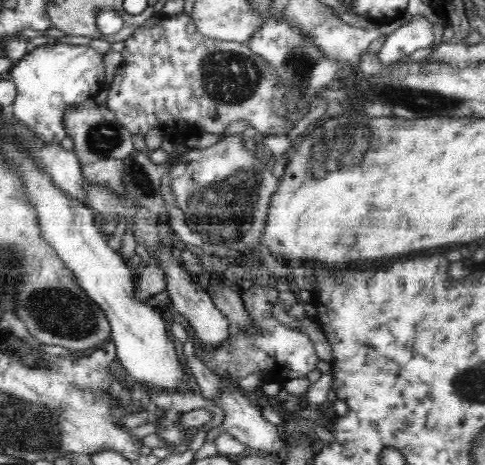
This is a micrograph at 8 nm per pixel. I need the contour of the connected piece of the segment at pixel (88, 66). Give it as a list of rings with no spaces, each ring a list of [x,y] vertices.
[[[54,43],[34,48],[20,58],[10,68],[10,77],[17,88],[17,95],[10,109],[18,121],[24,122],[27,128],[35,133],[47,144],[58,144],[67,137],[62,120],[65,119],[65,111],[74,106],[92,101],[94,97],[105,87],[106,68],[104,60],[99,52],[90,45],[69,45],[65,43]]]

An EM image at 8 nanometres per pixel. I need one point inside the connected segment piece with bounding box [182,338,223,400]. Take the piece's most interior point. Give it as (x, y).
(210, 383)

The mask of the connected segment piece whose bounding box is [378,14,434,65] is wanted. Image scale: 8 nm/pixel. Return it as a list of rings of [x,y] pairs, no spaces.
[[[418,14],[412,22],[383,36],[379,42],[381,46],[378,55],[379,61],[383,65],[393,64],[403,56],[408,56],[421,48],[429,50],[433,40],[434,28],[432,28],[430,20],[426,20],[424,16]]]

